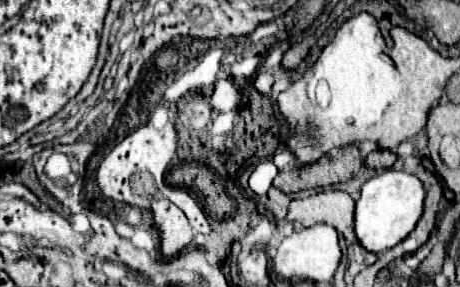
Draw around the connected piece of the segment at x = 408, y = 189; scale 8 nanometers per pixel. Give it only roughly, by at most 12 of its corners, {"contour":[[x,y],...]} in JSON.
{"contour":[[383,169],[363,183],[355,233],[373,253],[423,215],[417,175]]}

